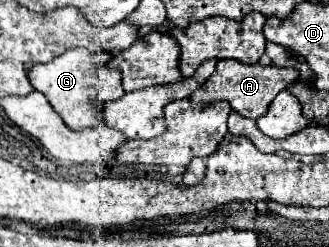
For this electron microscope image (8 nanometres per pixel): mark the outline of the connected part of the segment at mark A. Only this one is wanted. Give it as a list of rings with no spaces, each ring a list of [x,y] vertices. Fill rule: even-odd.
[[[222,59],[216,65],[214,75],[208,77],[208,81],[190,95],[190,103],[192,107],[204,107],[206,103],[212,105],[216,101],[228,101],[230,107],[240,115],[248,119],[258,119],[268,111],[272,99],[296,79],[298,79],[298,71],[292,67],[276,67],[276,65],[262,65],[262,63],[246,65],[236,59]]]

